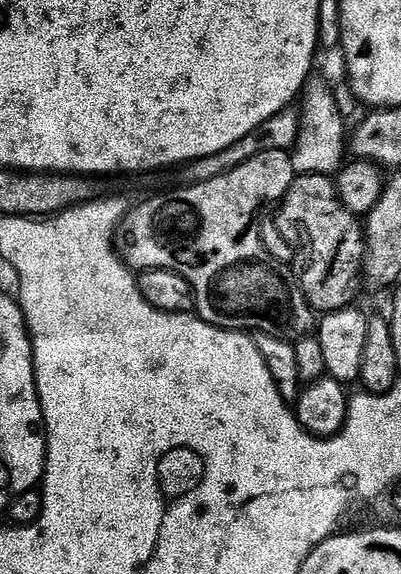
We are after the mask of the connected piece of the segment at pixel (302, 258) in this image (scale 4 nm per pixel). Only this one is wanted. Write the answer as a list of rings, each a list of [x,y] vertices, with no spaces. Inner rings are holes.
[[[301,174],[292,182],[279,207],[278,221],[281,227],[304,226],[304,235],[300,238],[300,246],[294,250],[294,273],[306,296],[309,306],[316,312],[346,310],[353,305],[356,293],[362,286],[364,269],[364,251],[366,249],[366,230],[361,219],[349,212],[342,204],[336,191],[336,183],[327,174]]]

